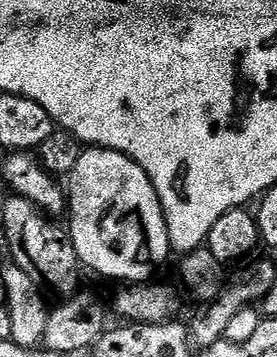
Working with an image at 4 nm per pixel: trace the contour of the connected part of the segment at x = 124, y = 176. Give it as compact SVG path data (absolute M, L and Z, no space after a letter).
M104 147L81 150L77 168L66 179L66 215L67 218L72 218L69 223L66 223L66 227L74 241L74 249L78 253L81 264L87 270L89 267L90 270L97 271L104 279L117 279L120 285L148 285L155 280L152 278L168 263L168 255L170 256L170 252L172 251L172 242L168 239L168 218L164 215L164 206L160 204L160 198L148 174L133 159L126 157L122 153L108 151Z

